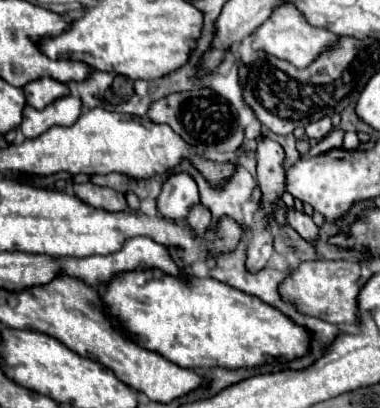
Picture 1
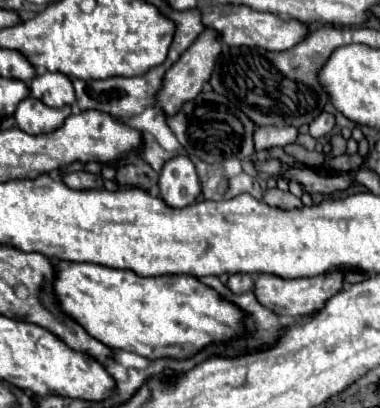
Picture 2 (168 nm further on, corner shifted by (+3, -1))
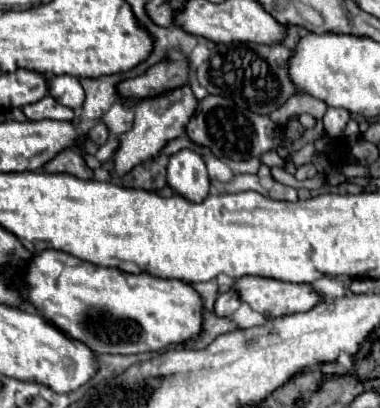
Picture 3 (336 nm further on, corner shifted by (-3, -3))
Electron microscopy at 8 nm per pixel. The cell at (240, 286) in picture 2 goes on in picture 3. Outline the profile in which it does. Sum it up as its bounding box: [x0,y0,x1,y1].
[214,288,242,316]

